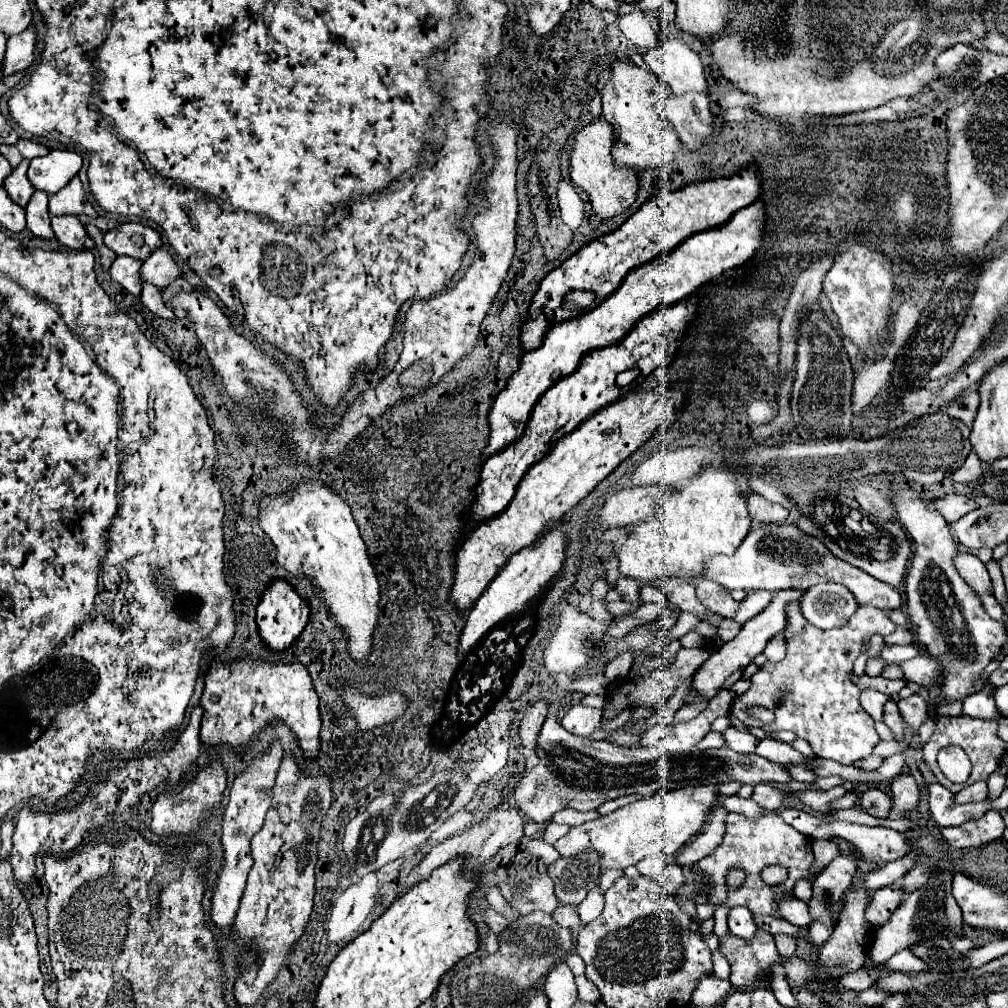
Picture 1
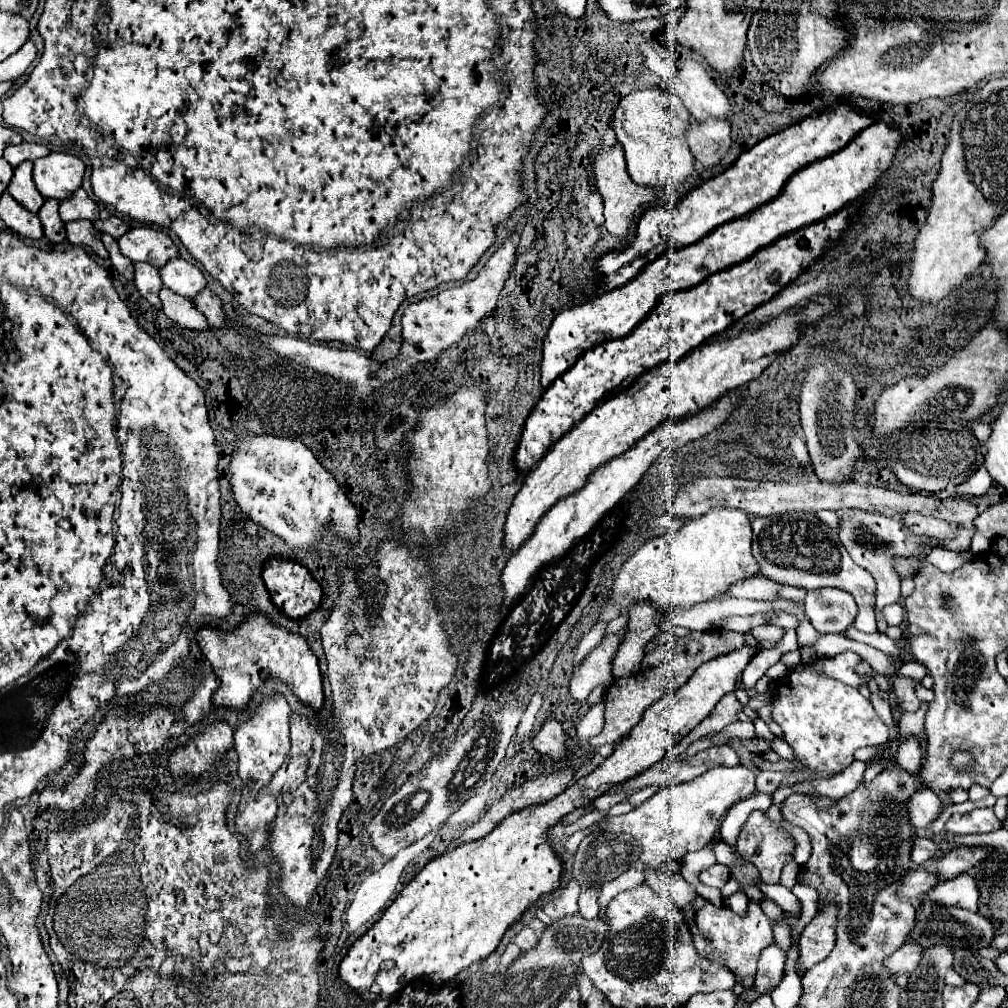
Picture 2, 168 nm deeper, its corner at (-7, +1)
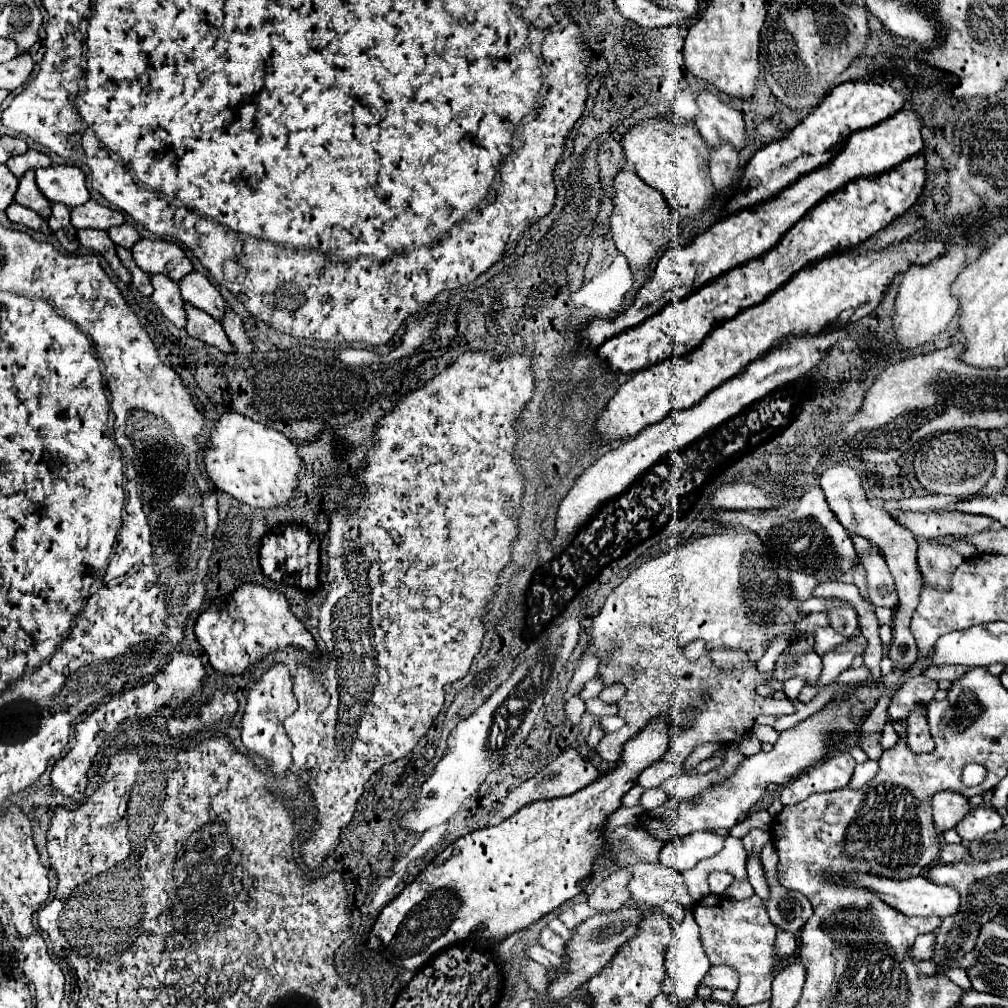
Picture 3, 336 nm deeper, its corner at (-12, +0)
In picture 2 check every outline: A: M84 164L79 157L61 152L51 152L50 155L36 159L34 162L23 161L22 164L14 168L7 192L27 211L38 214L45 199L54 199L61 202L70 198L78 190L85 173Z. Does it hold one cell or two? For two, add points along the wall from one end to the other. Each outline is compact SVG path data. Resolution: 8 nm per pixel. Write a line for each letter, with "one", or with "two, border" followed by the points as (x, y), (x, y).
A: two, border (33, 162), (31, 170), (33, 183), (44, 200)

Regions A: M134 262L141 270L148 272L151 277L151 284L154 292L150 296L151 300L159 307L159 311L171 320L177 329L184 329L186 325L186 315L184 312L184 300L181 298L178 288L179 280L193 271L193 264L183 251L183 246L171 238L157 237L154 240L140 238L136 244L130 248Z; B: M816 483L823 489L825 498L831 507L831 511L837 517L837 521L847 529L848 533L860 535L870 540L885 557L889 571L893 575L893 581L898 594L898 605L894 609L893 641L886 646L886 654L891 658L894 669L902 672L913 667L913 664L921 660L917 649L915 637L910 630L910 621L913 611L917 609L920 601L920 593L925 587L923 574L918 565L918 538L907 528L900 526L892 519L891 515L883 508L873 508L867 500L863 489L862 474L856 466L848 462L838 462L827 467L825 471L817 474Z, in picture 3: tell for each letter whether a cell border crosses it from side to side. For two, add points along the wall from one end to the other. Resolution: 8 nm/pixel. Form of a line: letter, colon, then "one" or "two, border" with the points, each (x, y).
A: two, border (150, 275), (164, 274), (177, 283)
B: one

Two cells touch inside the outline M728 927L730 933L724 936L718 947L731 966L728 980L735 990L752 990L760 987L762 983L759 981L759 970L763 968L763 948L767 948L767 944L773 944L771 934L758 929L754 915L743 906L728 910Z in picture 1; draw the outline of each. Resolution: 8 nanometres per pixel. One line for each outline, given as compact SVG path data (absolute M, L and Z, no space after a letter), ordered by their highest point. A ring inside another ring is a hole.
M737 906L728 910L728 927L732 935L751 943L758 931L754 915L746 907Z
M758 929L751 943L727 933L719 947L731 966L728 980L735 990L752 990L760 987L759 970L763 968L763 948L773 944L769 932Z

